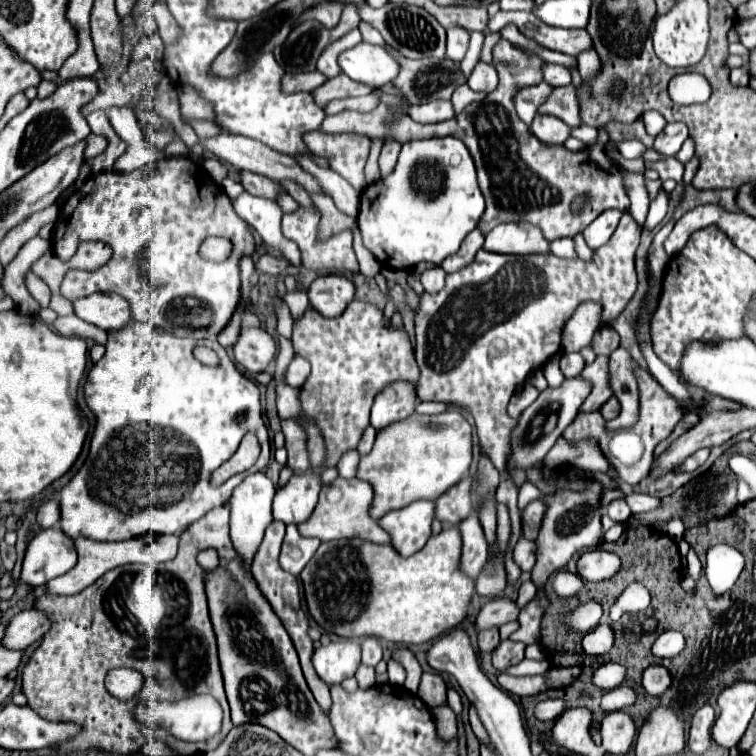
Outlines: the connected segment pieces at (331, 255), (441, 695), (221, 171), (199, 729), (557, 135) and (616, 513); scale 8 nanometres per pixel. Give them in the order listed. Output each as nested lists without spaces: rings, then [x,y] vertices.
[[[298,207],[292,213],[284,213],[282,217],[282,235],[290,241],[294,241],[300,251],[302,251],[302,263],[308,269],[350,269],[350,271],[358,271],[358,261],[352,249],[352,233],[350,231],[340,231],[336,235],[332,235],[330,239],[322,241],[318,237],[318,225],[320,225],[322,213],[318,209],[308,209],[308,207]]]
[[[424,673],[420,687],[418,687],[418,697],[424,699],[430,709],[444,705],[446,703],[446,683],[444,683],[444,679],[436,673]]]
[[[206,159],[206,161],[204,161],[204,169],[206,169],[206,173],[208,173],[216,183],[220,183],[220,181],[226,177],[226,165],[220,163],[220,161],[216,161],[216,159]]]
[[[196,695],[184,701],[176,701],[176,703],[160,703],[160,705],[146,705],[140,703],[136,709],[136,719],[140,719],[146,725],[154,725],[160,723],[164,729],[168,729],[176,739],[182,741],[208,741],[210,737],[214,737],[220,727],[222,727],[222,709],[220,703],[212,697],[212,695]]]
[[[534,117],[532,133],[548,145],[563,145],[570,137],[570,127],[556,117]]]
[[[614,499],[610,505],[608,505],[608,517],[616,523],[626,523],[630,519],[630,509],[628,505],[624,503],[624,499]]]

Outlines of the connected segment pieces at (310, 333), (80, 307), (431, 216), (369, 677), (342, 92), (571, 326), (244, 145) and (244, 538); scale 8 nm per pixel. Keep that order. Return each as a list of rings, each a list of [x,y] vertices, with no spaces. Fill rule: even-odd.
[[[352,301],[346,309],[344,309],[344,313],[338,317],[338,319],[326,319],[326,317],[322,317],[312,305],[304,311],[304,315],[302,317],[298,317],[296,319],[296,323],[294,323],[294,329],[292,329],[292,345],[294,345],[294,351],[296,351],[296,355],[300,355],[300,357],[304,357],[310,365],[312,365],[312,373],[310,373],[310,377],[306,379],[306,383],[300,387],[300,391],[298,391],[298,401],[300,401],[300,407],[302,407],[302,419],[312,419],[314,423],[316,423],[316,427],[318,427],[318,431],[320,431],[320,435],[322,435],[322,439],[324,439],[324,443],[326,443],[326,463],[324,465],[320,465],[320,467],[312,467],[312,463],[310,463],[310,457],[308,457],[308,447],[306,447],[306,443],[308,443],[308,435],[306,435],[306,421],[302,421],[302,419],[282,419],[280,421],[280,425],[282,425],[282,433],[284,433],[284,437],[286,437],[286,449],[288,449],[288,463],[286,463],[286,467],[288,469],[292,469],[292,473],[294,475],[302,475],[302,473],[316,473],[316,475],[320,475],[324,469],[328,469],[328,467],[334,467],[338,461],[340,461],[340,457],[346,453],[346,451],[352,451],[352,449],[356,449],[358,447],[358,443],[360,443],[360,439],[362,439],[362,433],[364,433],[364,429],[370,425],[370,409],[372,409],[372,403],[374,403],[374,397],[386,387],[386,385],[390,385],[390,383],[394,383],[394,381],[408,381],[408,383],[412,383],[412,385],[416,385],[418,383],[418,379],[420,379],[420,369],[418,369],[418,365],[416,365],[416,359],[414,359],[414,349],[412,349],[412,345],[410,345],[410,341],[408,341],[408,335],[406,335],[406,331],[404,329],[400,329],[400,331],[396,331],[394,327],[386,327],[386,319],[384,319],[384,315],[382,315],[382,311],[378,309],[378,307],[374,307],[374,305],[370,305],[370,303],[364,303],[364,301]]]
[[[94,293],[92,297],[78,299],[78,301],[74,301],[74,311],[80,319],[84,319],[86,323],[92,323],[104,331],[122,329],[124,325],[128,325],[132,321],[132,307],[128,305],[128,301],[122,295],[116,295],[116,293]]]
[[[434,137],[416,139],[402,145],[394,171],[362,191],[356,223],[360,227],[364,245],[374,253],[382,267],[410,269],[420,261],[432,261],[438,265],[448,255],[456,253],[464,237],[476,227],[482,213],[484,197],[476,181],[476,167],[468,147],[464,147],[458,137]]]
[[[360,665],[358,671],[356,671],[356,679],[358,679],[358,685],[360,687],[372,687],[374,685],[374,667],[368,667],[368,665]]]
[[[336,75],[328,79],[320,89],[316,89],[312,95],[318,105],[324,105],[326,99],[344,99],[344,97],[358,97],[358,95],[368,95],[376,91],[376,87],[362,85],[358,81],[352,81],[346,75]]]
[[[596,301],[580,303],[564,327],[562,349],[580,351],[584,345],[592,341],[600,325],[602,325],[602,305]]]
[[[218,133],[218,135],[214,135],[214,137],[206,137],[206,139],[200,139],[200,145],[202,145],[202,149],[204,151],[208,151],[208,153],[212,153],[216,159],[220,159],[220,161],[226,161],[226,163],[230,163],[230,165],[234,165],[236,169],[252,169],[254,173],[260,173],[260,175],[266,175],[268,179],[274,179],[274,181],[280,181],[280,179],[294,179],[294,181],[298,181],[308,193],[314,193],[314,191],[322,191],[320,189],[320,185],[318,185],[318,181],[312,177],[312,175],[308,175],[298,163],[296,163],[296,159],[294,157],[290,157],[290,155],[284,155],[284,153],[278,153],[278,151],[272,151],[272,149],[268,149],[264,143],[260,143],[260,141],[254,141],[254,139],[250,139],[250,137],[242,137],[242,135],[234,135],[234,133]]]
[[[254,473],[254,475],[248,475],[234,489],[234,493],[228,501],[230,503],[230,513],[232,513],[230,537],[232,537],[232,543],[234,543],[236,551],[240,553],[240,557],[246,559],[246,565],[252,563],[252,557],[258,551],[258,545],[264,537],[264,531],[272,521],[272,499],[274,499],[274,495],[276,495],[274,483],[264,473]]]

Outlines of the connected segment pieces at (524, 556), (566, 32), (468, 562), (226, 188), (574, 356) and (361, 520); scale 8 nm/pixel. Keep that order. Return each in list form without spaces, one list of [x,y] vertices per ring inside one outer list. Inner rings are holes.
[[[520,537],[514,547],[514,561],[520,565],[522,571],[530,571],[536,563],[536,543],[526,537]]]
[[[500,11],[494,19],[490,19],[488,23],[490,31],[498,31],[500,23],[514,23],[524,37],[536,41],[540,47],[566,53],[572,57],[592,47],[592,41],[586,29],[556,29],[550,25],[540,25],[540,21],[536,21],[536,17],[532,17],[532,13],[526,13],[526,11],[520,11],[520,13]]]
[[[470,515],[460,525],[462,533],[462,561],[460,567],[470,573],[472,579],[476,579],[476,573],[480,573],[484,561],[488,559],[488,545],[482,531],[482,525],[476,515]]]
[[[224,179],[222,183],[220,183],[220,187],[222,187],[222,191],[234,201],[238,195],[242,195],[244,193],[244,187],[238,183],[238,181],[234,181],[234,179]]]
[[[564,353],[562,361],[560,361],[560,369],[562,369],[564,377],[574,377],[576,373],[582,373],[584,365],[586,363],[580,353]]]
[[[334,479],[328,487],[322,487],[320,501],[306,523],[300,523],[298,529],[304,537],[316,537],[320,541],[336,541],[344,537],[360,537],[372,543],[390,543],[390,533],[384,531],[376,519],[370,517],[370,505],[374,499],[374,489],[362,479]]]

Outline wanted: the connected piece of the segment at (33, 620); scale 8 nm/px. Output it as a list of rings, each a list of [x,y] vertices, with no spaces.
[[[34,607],[20,611],[12,617],[10,627],[6,629],[6,639],[2,645],[26,649],[34,641],[42,639],[50,627],[52,627],[52,621],[44,611],[34,609]]]

